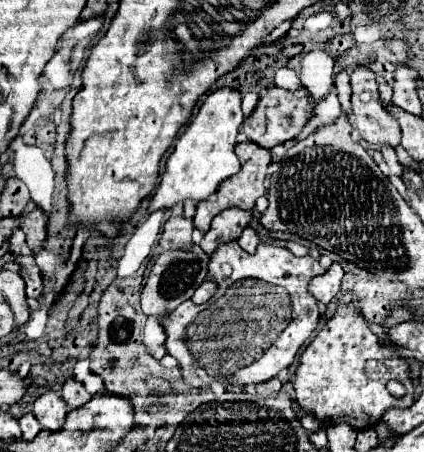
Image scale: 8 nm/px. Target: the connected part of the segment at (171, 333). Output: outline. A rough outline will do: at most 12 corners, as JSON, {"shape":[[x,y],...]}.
{"shape":[[183,301],[161,319],[167,351],[181,351],[185,327],[205,305]]}

